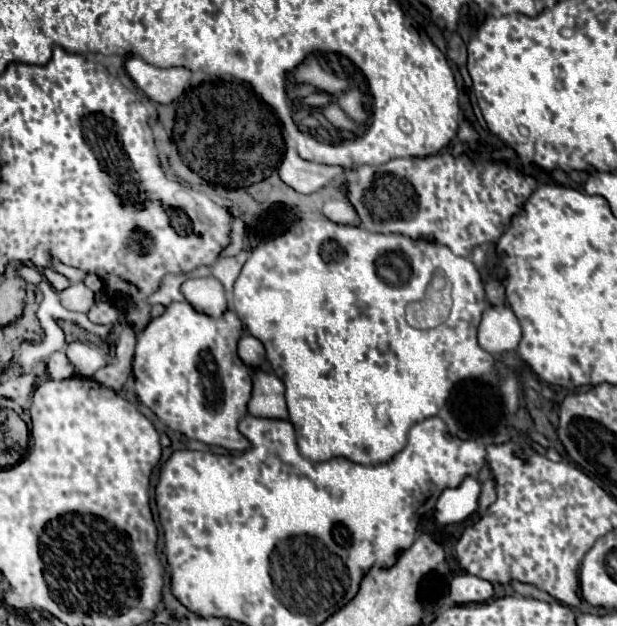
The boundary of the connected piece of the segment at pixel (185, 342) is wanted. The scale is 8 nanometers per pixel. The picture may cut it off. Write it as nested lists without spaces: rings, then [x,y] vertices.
[[[187,301],[171,303],[165,313],[153,319],[137,337],[135,357],[133,357],[133,381],[137,395],[143,405],[147,405],[159,421],[163,421],[173,431],[229,451],[247,451],[251,443],[237,429],[239,421],[247,415],[247,403],[251,399],[253,381],[249,367],[237,355],[237,343],[245,335],[245,325],[231,311],[223,311],[219,317],[195,311]]]

